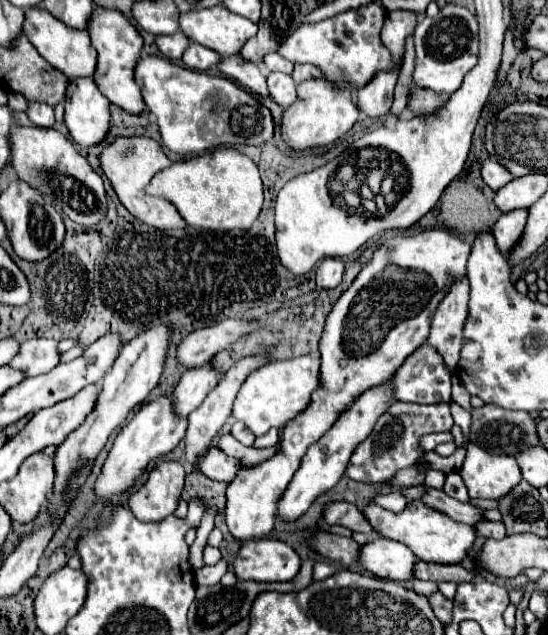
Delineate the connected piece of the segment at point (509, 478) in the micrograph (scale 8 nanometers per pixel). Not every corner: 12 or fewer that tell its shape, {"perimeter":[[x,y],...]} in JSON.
{"perimeter":[[474,443],[458,473],[468,495],[498,499],[522,479],[514,457]]}

